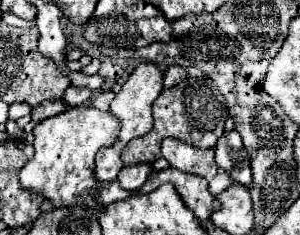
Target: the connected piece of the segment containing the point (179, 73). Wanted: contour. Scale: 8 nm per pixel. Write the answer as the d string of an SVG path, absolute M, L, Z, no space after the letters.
M170 66L164 74L164 88L174 88L184 78L186 78L186 70L182 66Z

